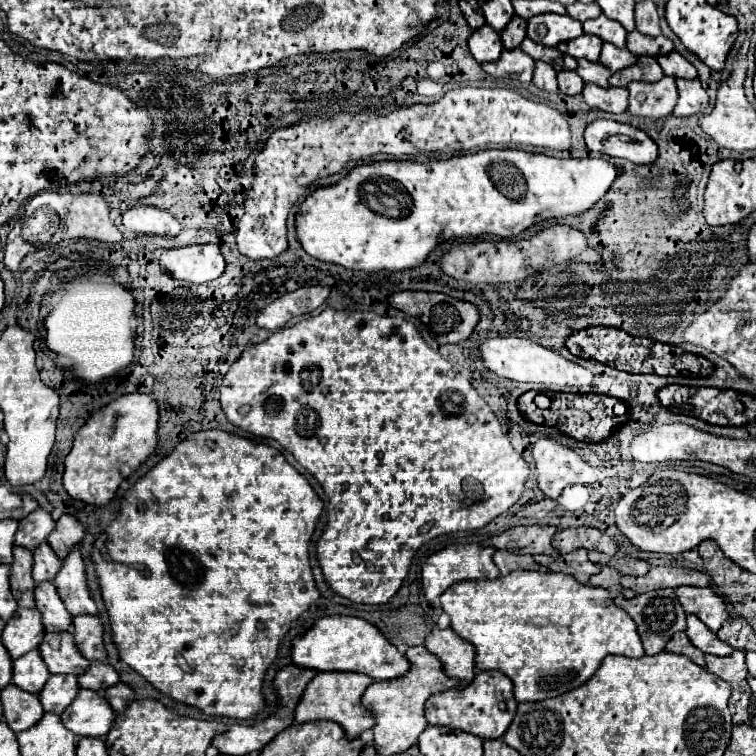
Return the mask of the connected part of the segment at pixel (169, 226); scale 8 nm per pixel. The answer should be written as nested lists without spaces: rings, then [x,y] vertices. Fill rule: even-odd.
[[[134,205],[122,217],[124,227],[144,235],[166,235],[176,237],[180,233],[180,223],[164,209]]]

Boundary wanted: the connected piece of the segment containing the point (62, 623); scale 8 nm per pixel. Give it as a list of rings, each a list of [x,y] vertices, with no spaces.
[[[52,583],[36,585],[36,609],[42,613],[42,621],[48,633],[68,631],[72,627],[72,615],[66,611]]]

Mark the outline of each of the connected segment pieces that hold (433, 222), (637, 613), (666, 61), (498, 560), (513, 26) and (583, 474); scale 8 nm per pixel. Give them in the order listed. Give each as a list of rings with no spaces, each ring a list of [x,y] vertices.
[[[488,149],[488,151],[478,151],[478,153],[468,153],[462,157],[452,157],[446,161],[426,161],[426,163],[414,163],[414,161],[378,161],[370,165],[360,165],[354,167],[348,177],[342,181],[316,189],[312,195],[306,197],[306,201],[300,205],[300,211],[296,215],[296,235],[298,241],[302,243],[304,251],[320,261],[336,263],[346,269],[358,269],[358,271],[404,271],[412,267],[420,267],[428,255],[438,247],[440,241],[448,239],[462,239],[462,237],[482,237],[482,235],[496,235],[500,239],[514,239],[528,227],[548,221],[548,219],[564,219],[570,215],[580,215],[588,209],[592,209],[610,189],[612,181],[616,179],[616,167],[610,165],[604,159],[556,159],[540,153],[528,153],[528,151],[518,151],[518,149]]]
[[[656,589],[656,591],[648,591],[642,595],[636,595],[632,599],[624,599],[624,597],[616,597],[616,605],[620,605],[638,625],[638,635],[644,643],[644,651],[646,655],[656,655],[660,651],[664,651],[668,639],[678,633],[678,631],[686,631],[686,613],[680,607],[680,601],[674,593],[674,589]]]
[[[672,51],[668,55],[660,55],[658,59],[664,75],[670,75],[670,77],[682,77],[682,79],[696,79],[698,73],[694,69],[692,63],[688,63],[680,53]]]
[[[496,551],[494,553],[494,563],[500,569],[500,575],[508,575],[514,569],[532,569],[534,561],[532,557],[524,557],[526,561],[522,563],[522,555],[518,553],[508,553],[508,551]]]
[[[514,15],[512,21],[500,33],[500,37],[502,37],[502,43],[506,49],[520,47],[520,43],[526,39],[526,21],[520,19],[518,15]]]
[[[538,439],[532,449],[536,463],[536,479],[542,493],[550,499],[558,499],[566,485],[594,483],[594,469],[570,447],[560,445],[554,439]]]

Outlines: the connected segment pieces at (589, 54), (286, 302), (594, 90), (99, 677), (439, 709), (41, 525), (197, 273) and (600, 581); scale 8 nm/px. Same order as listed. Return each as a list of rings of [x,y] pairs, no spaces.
[[[582,35],[578,39],[572,39],[568,43],[560,43],[558,51],[564,55],[570,55],[574,59],[588,59],[588,61],[598,61],[600,49],[602,49],[602,39],[596,35]]]
[[[322,285],[302,287],[294,293],[286,293],[260,311],[256,325],[268,331],[276,331],[284,327],[292,317],[312,313],[314,309],[318,309],[328,299],[328,295],[330,295],[330,287],[322,287]]]
[[[584,85],[582,91],[584,101],[590,107],[608,111],[608,113],[624,113],[628,109],[628,89],[626,87],[608,87],[602,89],[598,85]]]
[[[92,663],[84,675],[78,677],[78,683],[82,689],[92,691],[104,691],[104,687],[112,687],[120,681],[120,675],[106,663]]]
[[[484,671],[464,689],[450,689],[436,693],[426,701],[426,719],[430,725],[444,725],[460,729],[482,739],[500,739],[516,715],[516,699],[512,693],[512,681],[500,671]]]
[[[44,509],[32,511],[32,515],[28,515],[28,519],[20,521],[20,527],[16,531],[16,545],[26,547],[30,551],[34,551],[42,541],[48,539],[48,535],[54,531],[56,521],[52,519],[52,515]]]
[[[190,245],[180,249],[164,249],[160,255],[160,267],[174,279],[188,283],[206,283],[222,275],[226,263],[218,245]]]
[[[602,567],[600,573],[592,575],[590,583],[596,585],[596,587],[606,587],[608,591],[612,591],[612,593],[616,595],[616,593],[622,591],[622,587],[620,587],[620,579],[622,579],[622,575],[620,575],[614,567]]]

